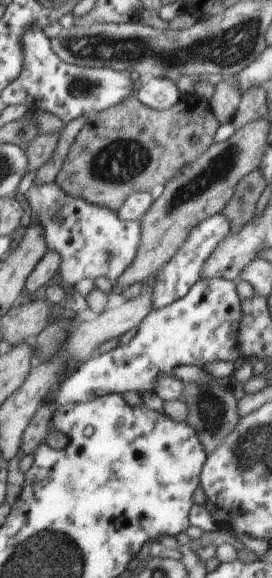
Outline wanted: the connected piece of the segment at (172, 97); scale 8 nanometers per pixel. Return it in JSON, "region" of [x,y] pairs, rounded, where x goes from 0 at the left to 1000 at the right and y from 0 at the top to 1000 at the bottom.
{"region":[[[537,135],[496,168],[518,180],[533,180],[570,192],[599,192],[651,180],[669,164],[629,135]]]}

